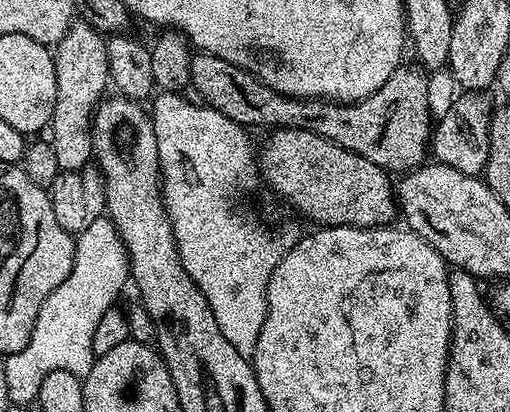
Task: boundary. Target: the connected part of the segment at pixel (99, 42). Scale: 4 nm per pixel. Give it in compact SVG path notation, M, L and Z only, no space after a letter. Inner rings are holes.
M75 20L53 50L56 67L56 107L48 126L48 142L56 151L62 171L76 173L87 168L94 157L94 113L110 85L107 38L84 20Z

